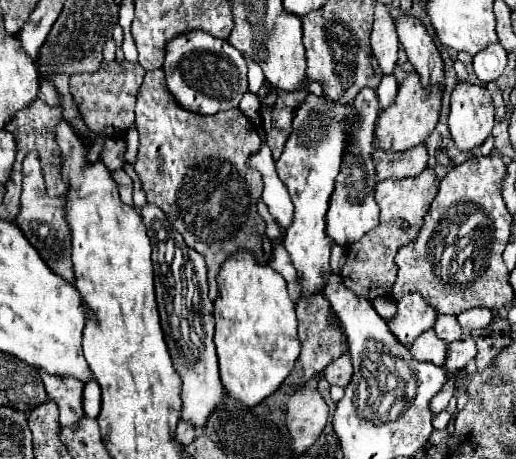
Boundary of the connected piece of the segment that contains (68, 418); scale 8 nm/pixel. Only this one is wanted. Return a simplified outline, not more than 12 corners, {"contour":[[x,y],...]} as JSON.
{"contour":[[42,373],[60,425],[74,427],[86,415],[84,385],[74,377]]}

